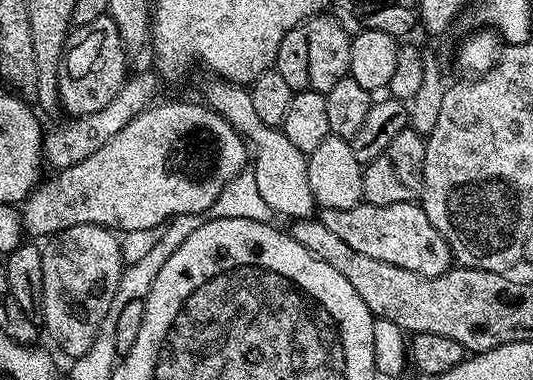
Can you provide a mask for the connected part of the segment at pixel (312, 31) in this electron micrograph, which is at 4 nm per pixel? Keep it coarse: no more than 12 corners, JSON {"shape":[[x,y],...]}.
{"shape":[[334,16],[293,27],[274,72],[327,94],[349,74],[352,34]]}

